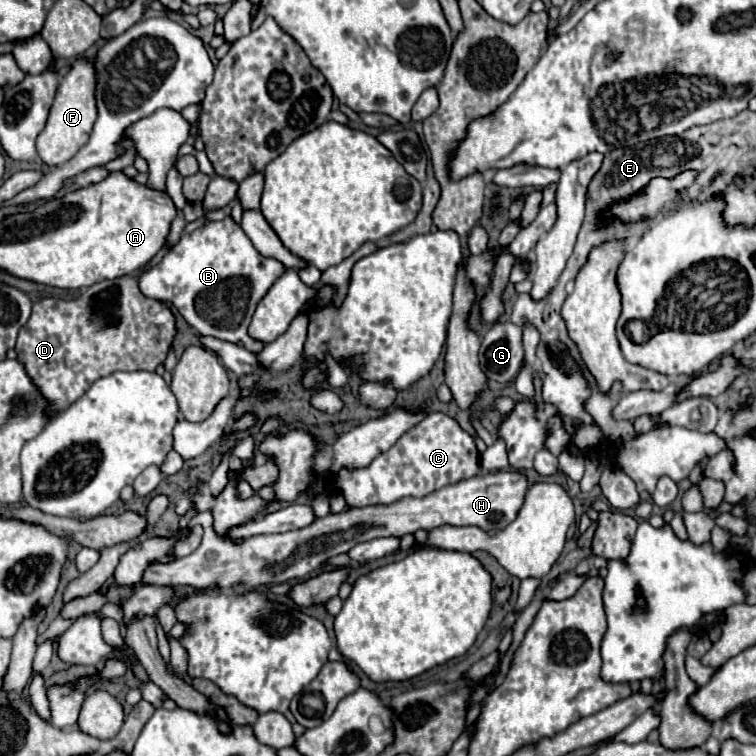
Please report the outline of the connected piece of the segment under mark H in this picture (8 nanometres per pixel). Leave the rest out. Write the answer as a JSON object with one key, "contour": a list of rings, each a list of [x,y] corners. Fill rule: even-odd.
{"contour":[[[519,470],[491,472],[475,476],[451,486],[445,486],[425,498],[403,498],[391,506],[365,506],[349,508],[339,514],[329,514],[315,520],[311,526],[267,536],[251,536],[241,544],[225,540],[211,530],[211,514],[199,514],[203,526],[203,540],[199,548],[171,562],[171,566],[151,566],[147,570],[147,582],[193,586],[193,588],[257,588],[263,584],[283,584],[289,580],[301,580],[317,570],[321,562],[341,552],[349,552],[355,544],[381,536],[405,536],[415,530],[431,530],[443,524],[451,526],[479,526],[485,532],[499,532],[511,524],[521,508],[521,498],[527,492],[527,476]]]}

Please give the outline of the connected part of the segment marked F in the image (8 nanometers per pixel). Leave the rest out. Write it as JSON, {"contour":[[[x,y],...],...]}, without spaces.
{"contour":[[[77,58],[71,70],[61,78],[55,102],[49,112],[47,126],[43,134],[37,138],[37,150],[45,164],[61,166],[65,164],[89,138],[93,124],[97,120],[97,100],[95,100],[95,86],[97,86],[97,72],[95,62],[91,58]]]}

